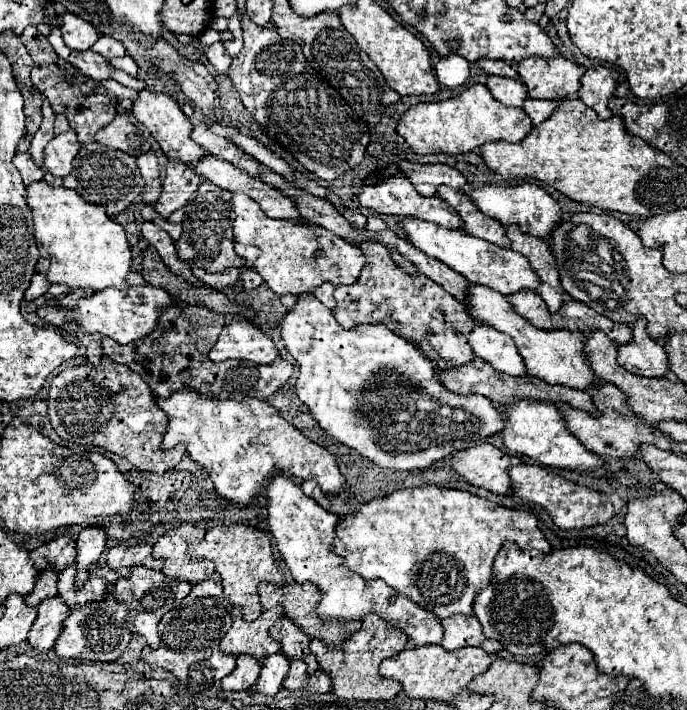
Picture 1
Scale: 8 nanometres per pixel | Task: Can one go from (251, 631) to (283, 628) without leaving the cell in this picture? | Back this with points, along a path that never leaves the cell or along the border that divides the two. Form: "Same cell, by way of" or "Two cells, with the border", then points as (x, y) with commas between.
Two cells, with the border (281, 651), (281, 643), (270, 635), (269, 630), (284, 615)

